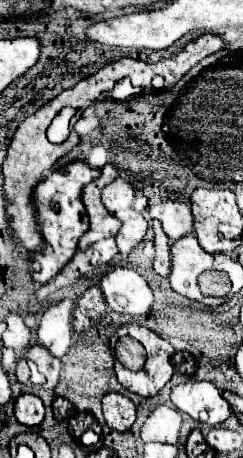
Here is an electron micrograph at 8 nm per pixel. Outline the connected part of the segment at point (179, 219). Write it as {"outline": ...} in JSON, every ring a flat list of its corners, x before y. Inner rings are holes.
{"outline":[[165,200,159,204,151,204,151,218,163,224,163,230,171,242,177,242,179,238,193,234,191,206,183,202]]}

